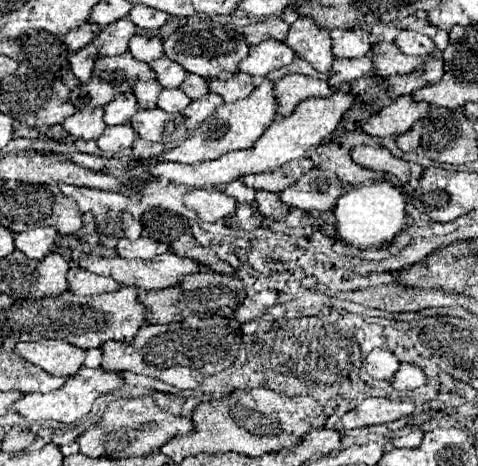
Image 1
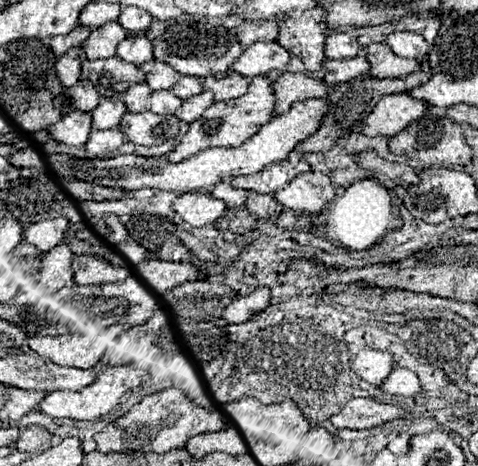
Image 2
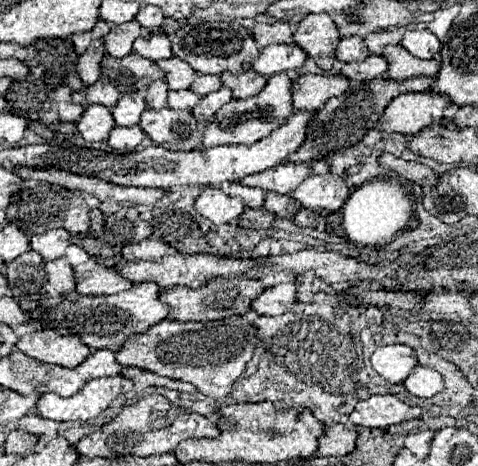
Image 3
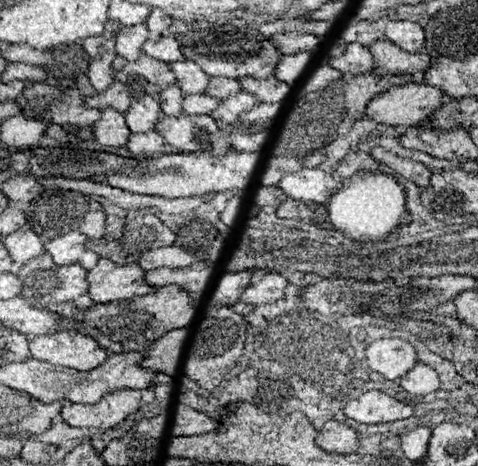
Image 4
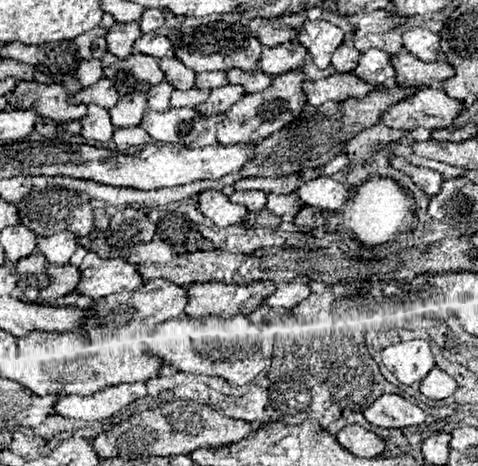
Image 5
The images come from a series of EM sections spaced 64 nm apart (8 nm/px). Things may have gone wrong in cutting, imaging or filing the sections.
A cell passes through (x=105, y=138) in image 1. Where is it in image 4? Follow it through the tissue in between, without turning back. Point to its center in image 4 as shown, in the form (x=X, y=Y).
(x=146, y=145)

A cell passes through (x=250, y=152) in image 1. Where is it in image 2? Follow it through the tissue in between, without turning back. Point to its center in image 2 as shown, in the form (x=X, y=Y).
(x=273, y=143)

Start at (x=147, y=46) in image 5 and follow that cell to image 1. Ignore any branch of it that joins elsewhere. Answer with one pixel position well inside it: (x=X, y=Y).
(x=147, y=49)

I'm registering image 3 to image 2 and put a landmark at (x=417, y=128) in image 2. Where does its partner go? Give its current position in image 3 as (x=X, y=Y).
(x=429, y=127)

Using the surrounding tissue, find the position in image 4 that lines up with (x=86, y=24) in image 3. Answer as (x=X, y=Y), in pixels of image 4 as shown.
(x=93, y=27)

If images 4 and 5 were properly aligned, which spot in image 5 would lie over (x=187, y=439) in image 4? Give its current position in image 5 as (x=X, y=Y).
(x=208, y=446)

